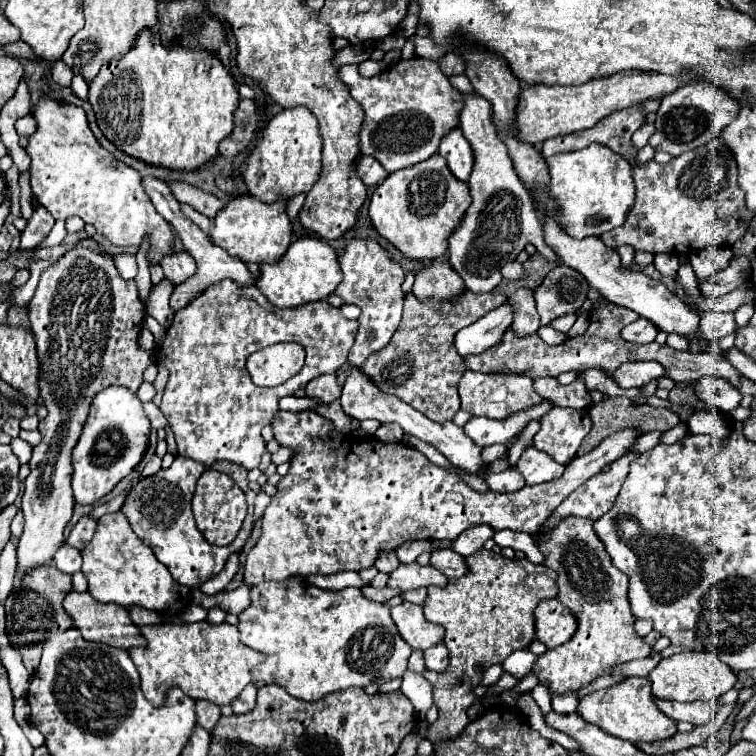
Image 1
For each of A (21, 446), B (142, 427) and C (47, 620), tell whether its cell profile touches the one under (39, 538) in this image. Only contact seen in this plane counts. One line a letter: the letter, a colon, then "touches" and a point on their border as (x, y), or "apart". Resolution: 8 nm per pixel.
A: touches (31, 455)
B: touches (83, 428)
C: touches (36, 568)

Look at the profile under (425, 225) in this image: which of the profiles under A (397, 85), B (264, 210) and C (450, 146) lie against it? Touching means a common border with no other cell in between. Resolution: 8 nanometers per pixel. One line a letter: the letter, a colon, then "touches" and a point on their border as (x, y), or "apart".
A: touches (416, 163)
B: apart
C: touches (450, 169)

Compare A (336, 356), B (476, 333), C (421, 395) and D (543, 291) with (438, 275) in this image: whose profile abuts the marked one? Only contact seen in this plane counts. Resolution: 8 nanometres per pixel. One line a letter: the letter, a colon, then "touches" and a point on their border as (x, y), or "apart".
A: apart
B: apart
C: touches (435, 300)
D: apart

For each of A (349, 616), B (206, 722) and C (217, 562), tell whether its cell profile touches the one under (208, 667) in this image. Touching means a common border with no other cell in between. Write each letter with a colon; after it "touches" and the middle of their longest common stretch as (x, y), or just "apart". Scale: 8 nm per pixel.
A: touches (254, 650)
B: touches (210, 702)
C: apart

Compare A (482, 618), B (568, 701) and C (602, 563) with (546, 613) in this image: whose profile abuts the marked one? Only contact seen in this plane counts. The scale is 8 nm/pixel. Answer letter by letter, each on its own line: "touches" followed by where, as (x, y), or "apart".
A: touches (534, 611)
B: apart
C: touches (576, 620)

